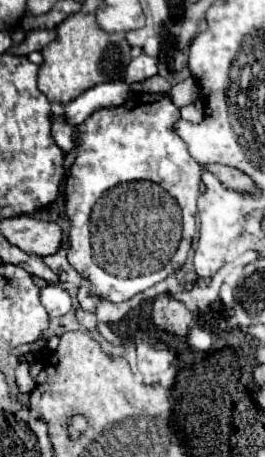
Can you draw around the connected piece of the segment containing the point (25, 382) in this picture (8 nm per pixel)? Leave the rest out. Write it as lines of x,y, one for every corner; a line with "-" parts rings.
20,362
18,366
18,378
16,378
16,384
18,384
18,390
22,394
30,394
34,388
36,388
36,382
30,378
28,374
28,368
30,368
32,362

